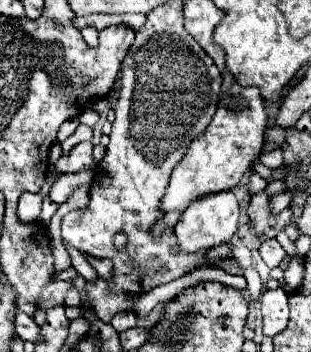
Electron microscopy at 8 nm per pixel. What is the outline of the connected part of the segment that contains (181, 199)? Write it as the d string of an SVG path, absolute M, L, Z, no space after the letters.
M232 84L228 92L220 96L218 110L200 136L192 140L184 158L176 164L170 184L166 188L162 210L184 210L188 204L200 196L232 190L242 182L252 162L260 156L264 146L264 132L268 124L268 112L264 106L264 98L258 88L244 88L240 84Z

